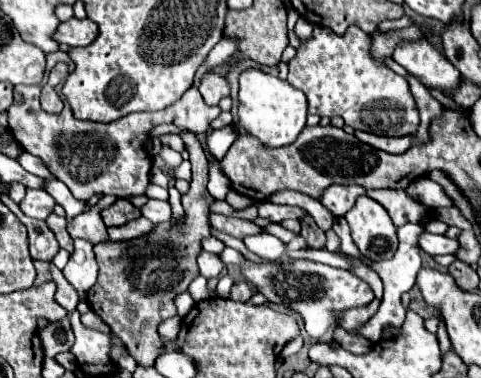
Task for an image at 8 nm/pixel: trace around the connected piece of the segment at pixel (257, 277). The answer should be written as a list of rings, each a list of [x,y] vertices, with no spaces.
[[[223,248],[219,258],[223,264],[239,264],[245,280],[251,286],[255,286],[261,294],[265,294],[273,304],[283,304],[283,306],[299,312],[305,320],[307,334],[313,338],[321,338],[331,324],[337,324],[337,320],[331,316],[333,310],[341,312],[345,308],[367,306],[375,298],[371,286],[365,280],[361,280],[359,276],[355,276],[347,270],[337,270],[327,264],[317,264],[317,262],[309,262],[309,260],[291,260],[285,264],[277,264],[277,262],[255,264],[255,262],[245,260],[233,248]]]

